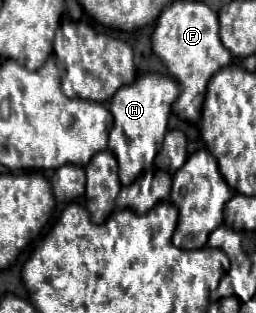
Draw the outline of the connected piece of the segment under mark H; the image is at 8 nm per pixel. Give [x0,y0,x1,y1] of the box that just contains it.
[108,73,178,186]

